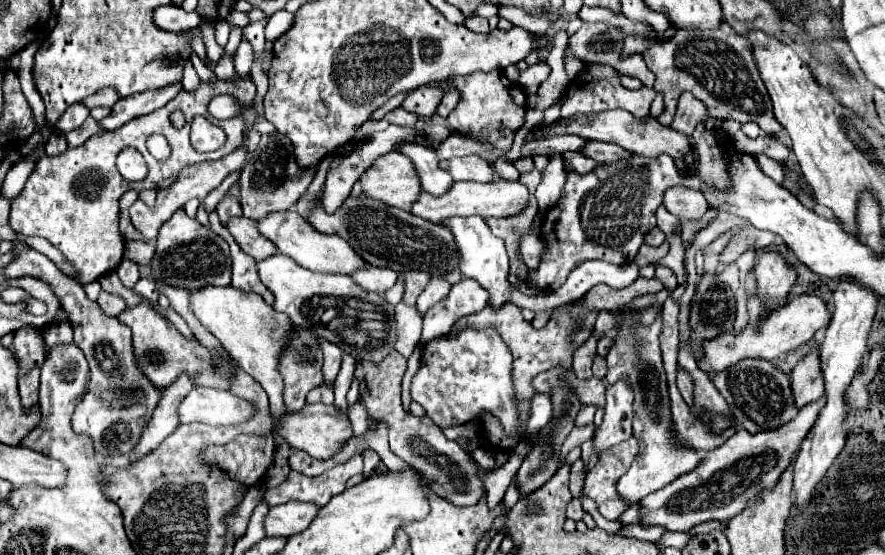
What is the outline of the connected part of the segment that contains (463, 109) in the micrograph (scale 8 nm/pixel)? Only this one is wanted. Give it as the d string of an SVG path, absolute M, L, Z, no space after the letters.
M492 70L490 74L476 71L465 78L453 77L448 82L438 82L440 88L454 86L460 90L460 102L458 106L450 112L450 128L456 130L462 136L468 136L472 140L480 142L480 132L500 132L496 122L500 122L500 128L512 128L516 126L516 132L524 126L524 116L526 116L526 94L520 86L512 84L506 76L500 76L498 70Z

